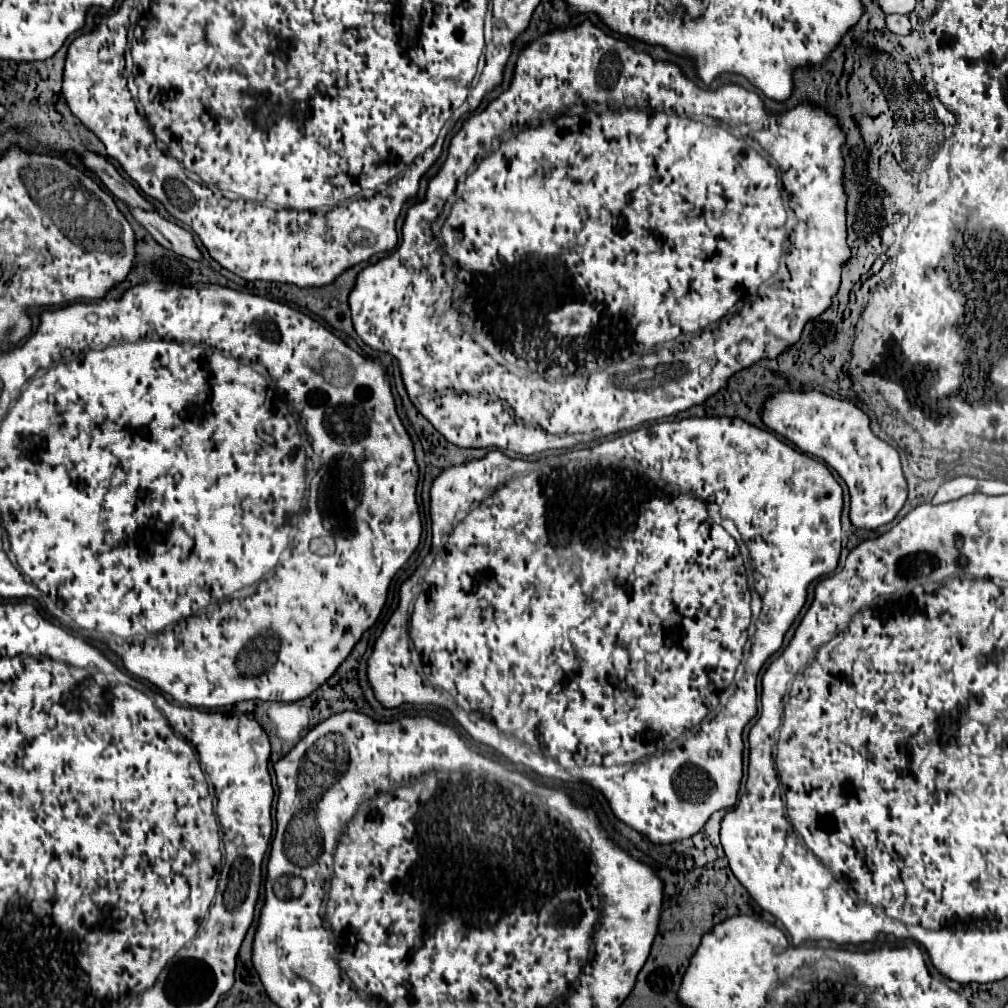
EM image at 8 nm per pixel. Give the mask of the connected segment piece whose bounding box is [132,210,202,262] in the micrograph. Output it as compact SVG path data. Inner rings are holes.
M132 210L132 216L152 234L152 238L162 244L164 248L170 248L172 252L176 252L178 256L190 258L200 262L202 260L202 252L196 246L192 234L188 230L184 230L182 226L164 220L158 212L144 212L144 210Z

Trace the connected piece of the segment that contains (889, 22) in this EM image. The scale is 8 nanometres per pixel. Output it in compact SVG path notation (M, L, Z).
M890 14L890 16L886 16L886 28L888 28L890 32L894 32L894 34L900 34L900 36L910 34L910 30L912 30L908 16L900 16L900 14Z

